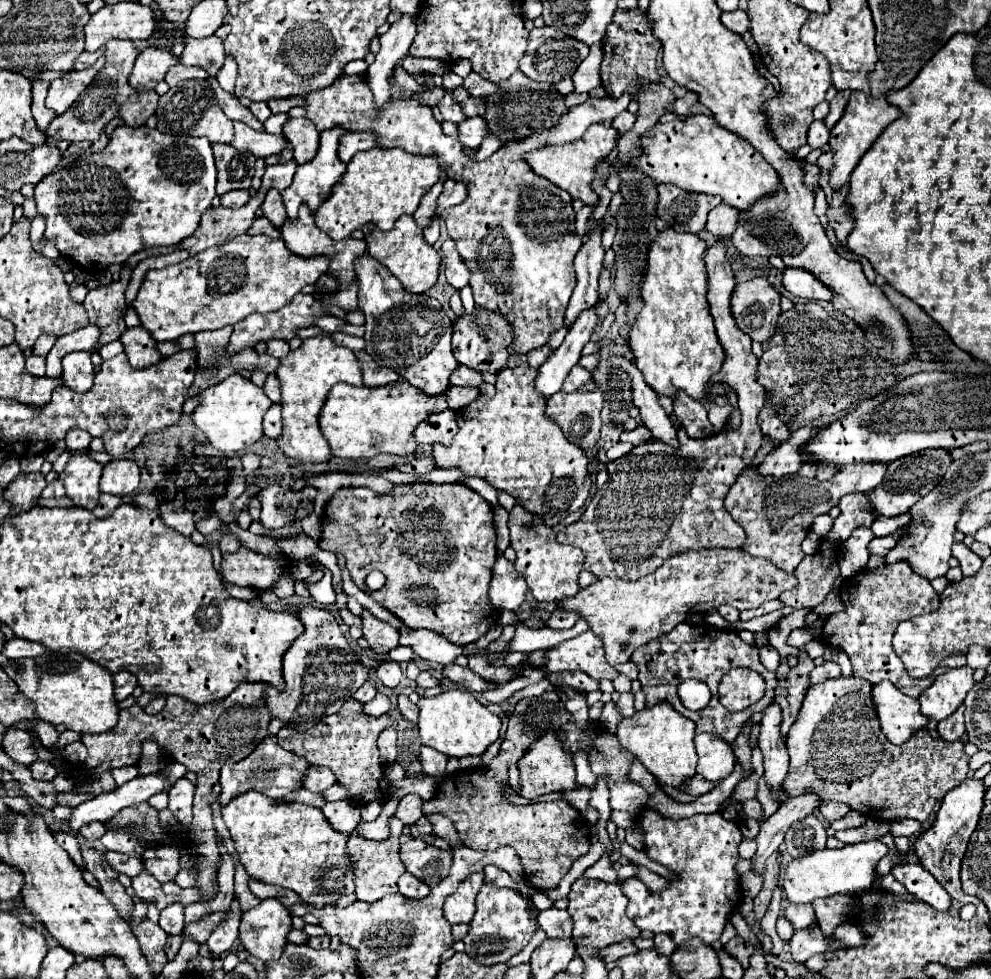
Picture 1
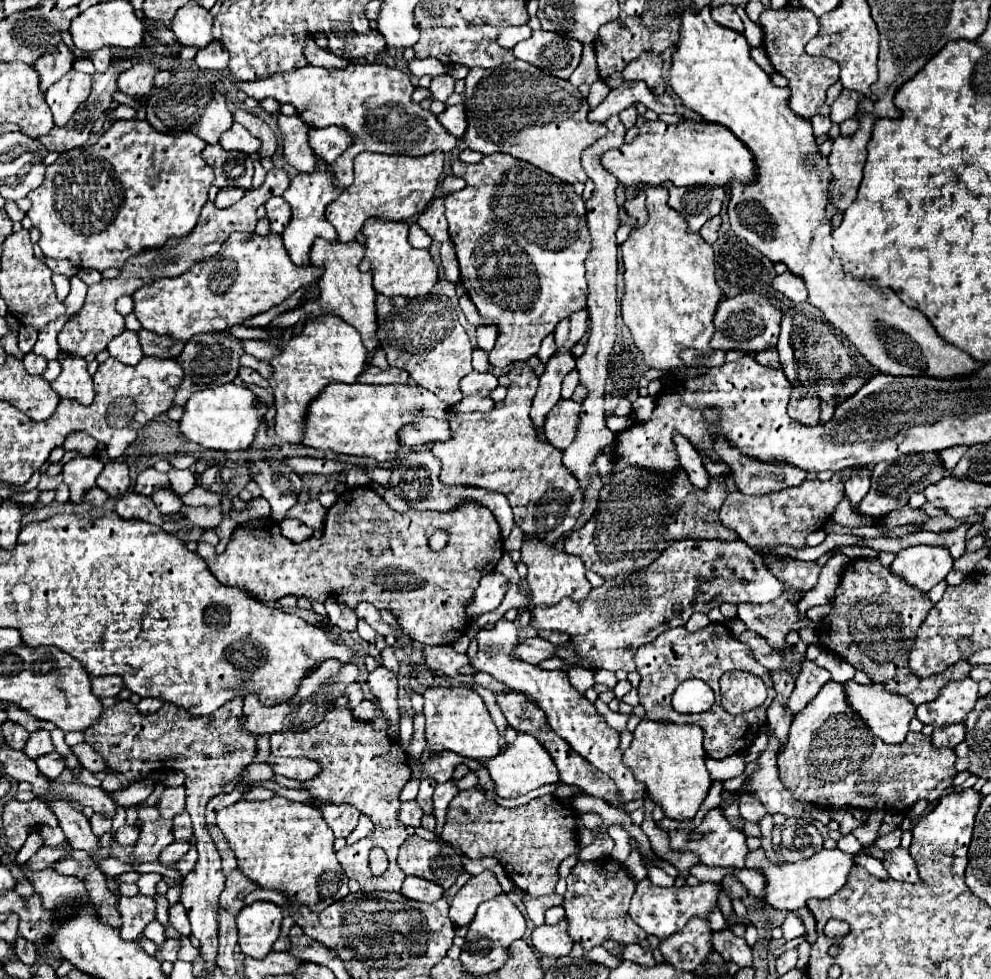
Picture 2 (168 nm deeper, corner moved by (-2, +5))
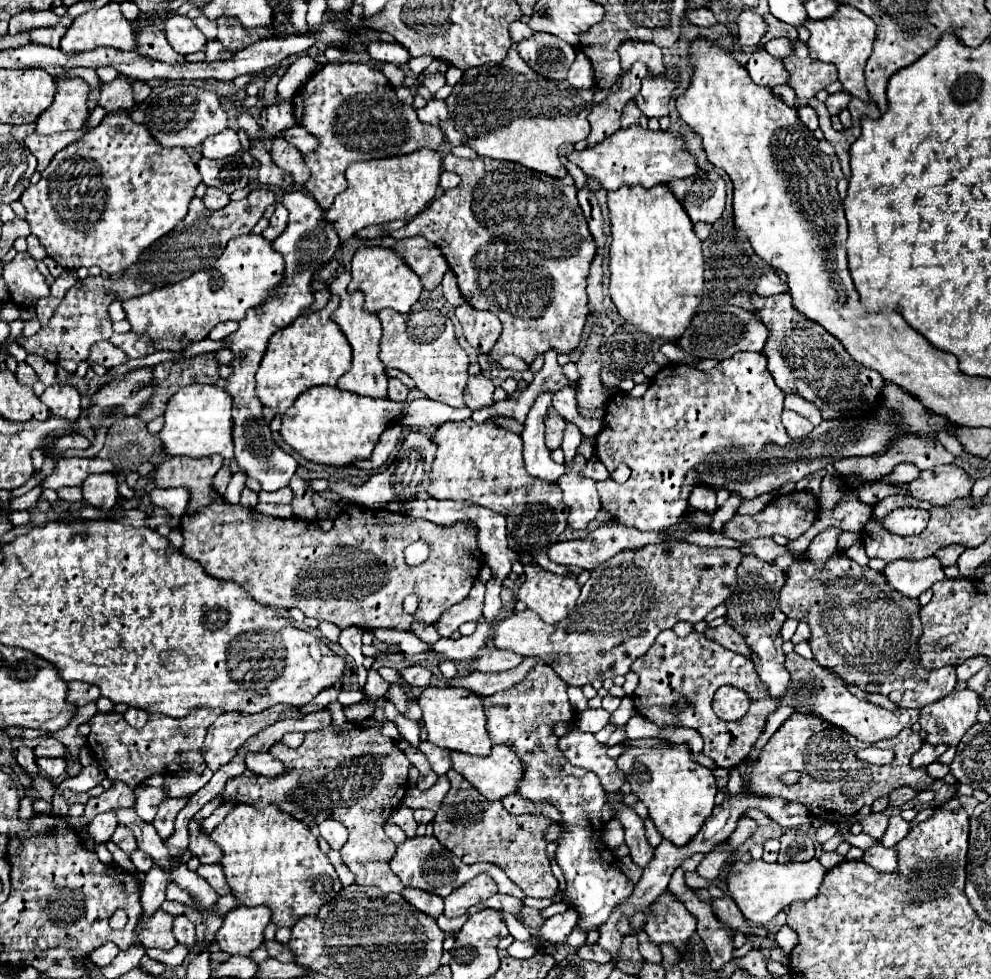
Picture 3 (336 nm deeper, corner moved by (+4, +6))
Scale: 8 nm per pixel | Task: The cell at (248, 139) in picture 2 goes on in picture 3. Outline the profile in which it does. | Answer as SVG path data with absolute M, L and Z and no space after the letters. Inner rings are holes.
M226 128L220 134L210 136L210 138L204 140L204 144L202 144L202 156L210 158L210 160L220 160L220 158L236 154L238 148L240 148L238 134L234 130Z

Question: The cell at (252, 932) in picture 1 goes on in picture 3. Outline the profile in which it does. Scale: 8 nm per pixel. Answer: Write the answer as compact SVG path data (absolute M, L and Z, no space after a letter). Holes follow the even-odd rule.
M238 906L230 910L220 930L214 934L222 952L248 956L254 948L258 948L264 940L264 928L270 922L268 906Z

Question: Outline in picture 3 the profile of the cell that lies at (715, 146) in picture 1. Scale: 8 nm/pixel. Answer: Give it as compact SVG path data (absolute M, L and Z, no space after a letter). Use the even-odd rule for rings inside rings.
M632 126L620 128L616 134L608 136L596 146L584 148L580 152L572 150L566 154L566 158L582 168L588 178L596 178L606 190L618 190L624 184L640 184L644 188L652 188L656 184L668 184L674 178L688 178L696 174L696 158L688 154L684 146L684 140L674 132L652 132L640 126Z

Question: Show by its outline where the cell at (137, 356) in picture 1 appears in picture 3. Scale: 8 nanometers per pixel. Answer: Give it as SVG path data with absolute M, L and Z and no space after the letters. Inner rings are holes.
M104 340L104 342L96 342L94 346L92 346L92 350L90 350L90 356L88 356L88 364L102 364L102 366L106 366L106 368L114 368L114 366L118 366L118 364L124 364L128 358L126 358L126 354L120 350L120 348L116 348L114 344L110 344L108 340Z

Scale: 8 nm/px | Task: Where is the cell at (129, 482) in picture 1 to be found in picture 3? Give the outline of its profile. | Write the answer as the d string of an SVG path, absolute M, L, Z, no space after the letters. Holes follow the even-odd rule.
M90 474L82 484L82 494L86 504L100 510L112 510L118 502L114 474Z

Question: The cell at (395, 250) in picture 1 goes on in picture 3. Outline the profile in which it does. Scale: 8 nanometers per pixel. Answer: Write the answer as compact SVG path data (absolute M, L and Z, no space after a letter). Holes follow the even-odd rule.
M362 246L352 258L352 282L348 290L360 290L364 294L364 310L368 310L370 314L378 314L382 308L392 308L396 312L408 314L422 292L422 284L420 278L394 250Z

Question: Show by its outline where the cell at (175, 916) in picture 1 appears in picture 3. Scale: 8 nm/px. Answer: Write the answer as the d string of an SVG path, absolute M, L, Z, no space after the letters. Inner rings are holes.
M176 916L176 918L174 918L174 936L176 936L178 944L186 946L190 952L192 952L192 948L198 944L194 924L192 924L186 916Z

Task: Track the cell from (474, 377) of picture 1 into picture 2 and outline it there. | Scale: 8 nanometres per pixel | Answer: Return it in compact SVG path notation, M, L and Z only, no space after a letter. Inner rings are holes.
M468 373L462 381L460 381L460 391L464 395L482 395L488 397L488 393L498 385L496 377L492 373Z

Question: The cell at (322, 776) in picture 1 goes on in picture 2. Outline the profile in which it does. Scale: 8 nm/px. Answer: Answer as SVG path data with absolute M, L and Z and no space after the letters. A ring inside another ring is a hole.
M270 755L268 763L274 767L274 773L290 777L290 779L300 779L300 781L310 781L316 779L320 773L320 765L314 763L312 759L300 759L300 757L276 757Z

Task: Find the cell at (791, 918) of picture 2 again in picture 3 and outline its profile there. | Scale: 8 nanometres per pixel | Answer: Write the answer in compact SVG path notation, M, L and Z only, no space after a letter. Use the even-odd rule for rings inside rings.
M782 926L780 932L776 934L776 944L784 950L784 952L790 952L798 942L798 936L794 934L794 930L790 930L788 926Z

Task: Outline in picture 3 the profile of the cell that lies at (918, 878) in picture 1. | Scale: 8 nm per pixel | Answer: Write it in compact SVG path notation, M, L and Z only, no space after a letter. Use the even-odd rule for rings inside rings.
M880 842L874 844L872 848L868 848L862 856L862 860L866 864L870 864L874 870L878 872L896 872L898 868L898 856L896 856L896 848L886 848Z

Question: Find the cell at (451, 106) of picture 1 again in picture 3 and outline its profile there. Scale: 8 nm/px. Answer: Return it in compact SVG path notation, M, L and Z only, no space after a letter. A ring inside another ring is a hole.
M436 72L436 74L420 74L420 80L422 80L422 86L424 86L428 92L432 92L432 94L446 84L444 74L440 74L440 72Z

